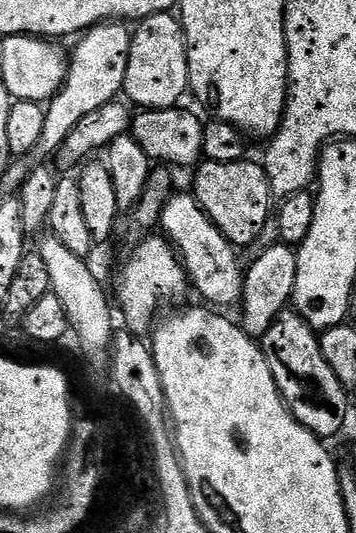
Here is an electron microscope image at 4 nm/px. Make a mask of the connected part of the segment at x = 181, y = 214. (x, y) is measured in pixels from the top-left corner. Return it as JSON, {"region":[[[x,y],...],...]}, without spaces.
{"region":[[[173,194],[169,198],[160,215],[160,228],[163,235],[166,237],[169,244],[172,245],[175,253],[180,258],[180,263],[184,266],[184,271],[188,273],[188,279],[191,287],[200,291],[200,296],[209,305],[215,306],[220,310],[228,310],[231,304],[239,305],[244,299],[244,273],[245,269],[240,268],[240,260],[237,249],[230,241],[222,234],[222,230],[218,230],[218,226],[214,226],[212,219],[200,209],[200,204],[197,202],[196,197],[191,194]]]}

